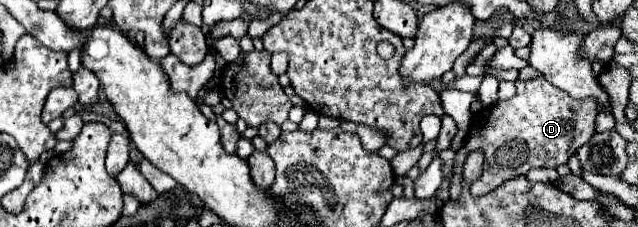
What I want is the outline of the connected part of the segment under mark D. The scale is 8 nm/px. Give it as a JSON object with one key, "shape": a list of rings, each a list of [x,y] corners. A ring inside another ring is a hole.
{"shape":[[[541,77],[531,79],[531,81],[515,81],[515,85],[517,85],[515,97],[511,97],[507,101],[499,101],[493,107],[481,109],[473,117],[467,143],[457,153],[455,173],[461,173],[467,151],[485,151],[485,169],[483,169],[481,177],[477,177],[471,183],[471,193],[475,197],[489,193],[491,187],[497,187],[507,179],[525,175],[533,167],[559,167],[561,163],[567,163],[567,159],[577,151],[577,147],[581,147],[581,143],[587,143],[591,139],[591,135],[595,133],[597,101],[593,101],[593,97],[591,99],[573,99],[569,93],[553,87],[549,81],[545,81]]]}

